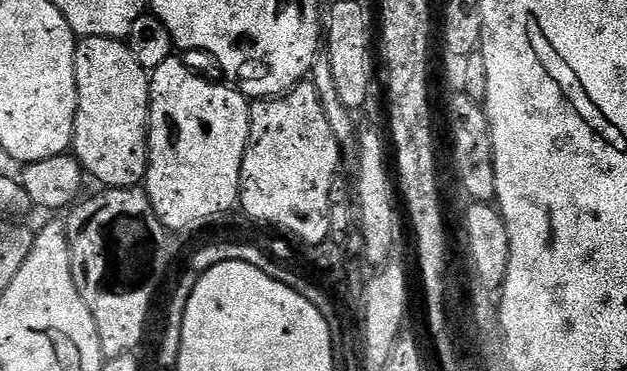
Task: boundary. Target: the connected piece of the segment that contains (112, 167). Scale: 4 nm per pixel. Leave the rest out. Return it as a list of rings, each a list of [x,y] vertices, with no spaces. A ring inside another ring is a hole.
[[[94,36],[84,37],[78,43],[75,66],[77,117],[72,155],[106,189],[138,187],[149,168],[150,73],[138,62],[124,39]]]

